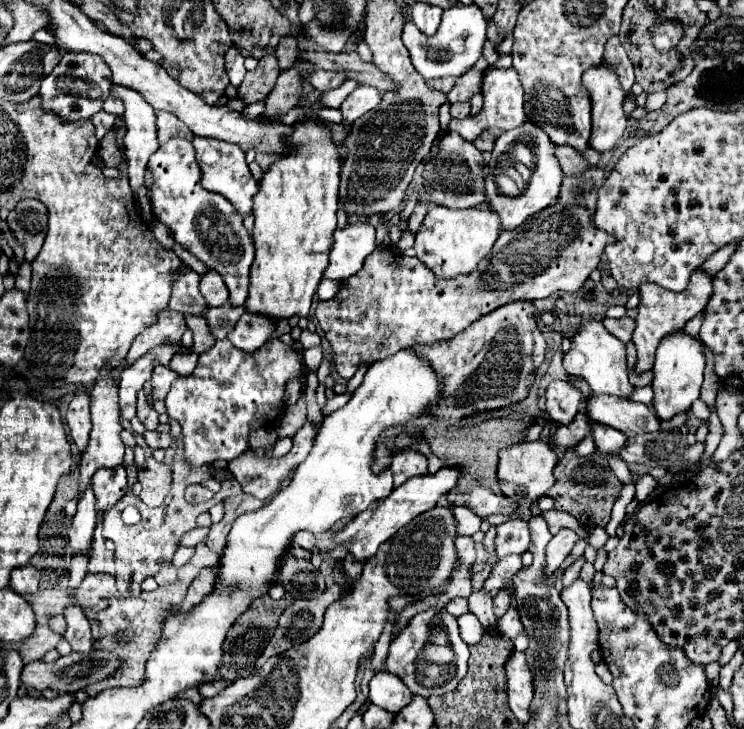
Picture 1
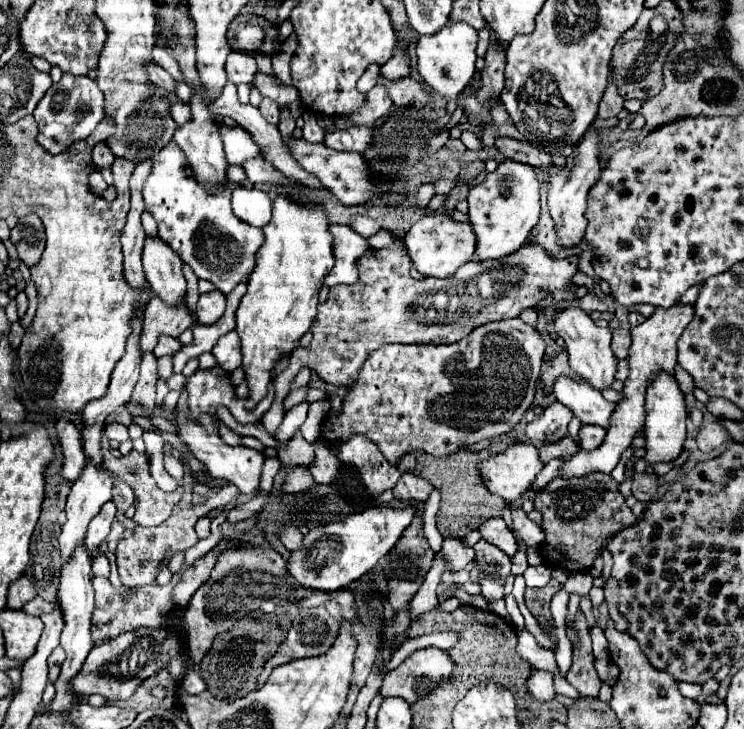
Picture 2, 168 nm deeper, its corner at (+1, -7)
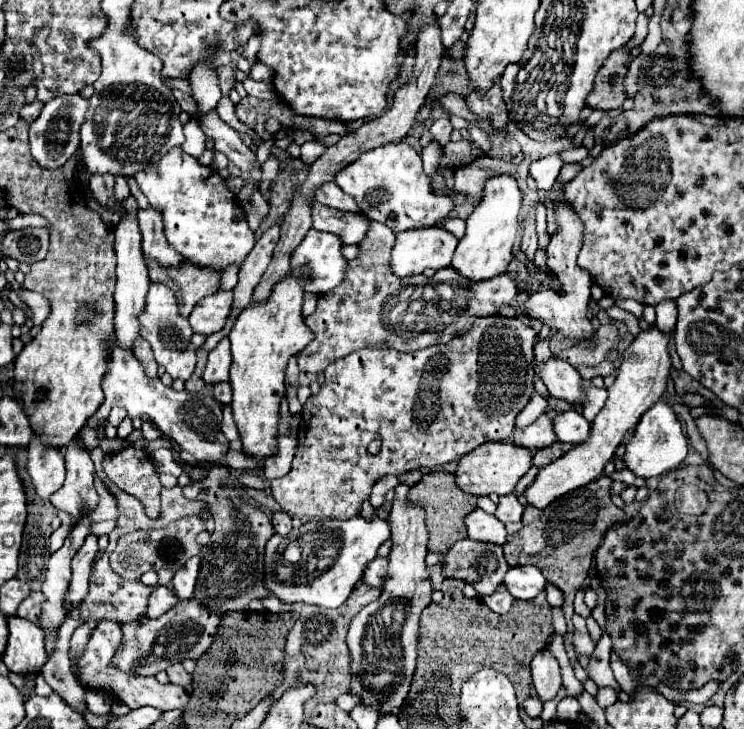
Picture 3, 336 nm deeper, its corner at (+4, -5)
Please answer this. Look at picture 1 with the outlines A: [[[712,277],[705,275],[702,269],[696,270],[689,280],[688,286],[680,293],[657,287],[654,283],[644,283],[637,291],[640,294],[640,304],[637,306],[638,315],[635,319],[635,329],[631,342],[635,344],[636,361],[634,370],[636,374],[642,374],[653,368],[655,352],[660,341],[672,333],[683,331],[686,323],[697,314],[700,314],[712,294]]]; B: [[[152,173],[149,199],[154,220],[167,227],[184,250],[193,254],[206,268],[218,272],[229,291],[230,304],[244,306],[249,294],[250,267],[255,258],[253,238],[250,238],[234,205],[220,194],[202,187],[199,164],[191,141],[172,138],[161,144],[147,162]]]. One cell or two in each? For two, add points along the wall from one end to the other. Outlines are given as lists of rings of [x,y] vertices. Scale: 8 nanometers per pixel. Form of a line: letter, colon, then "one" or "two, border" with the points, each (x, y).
A: one
B: one

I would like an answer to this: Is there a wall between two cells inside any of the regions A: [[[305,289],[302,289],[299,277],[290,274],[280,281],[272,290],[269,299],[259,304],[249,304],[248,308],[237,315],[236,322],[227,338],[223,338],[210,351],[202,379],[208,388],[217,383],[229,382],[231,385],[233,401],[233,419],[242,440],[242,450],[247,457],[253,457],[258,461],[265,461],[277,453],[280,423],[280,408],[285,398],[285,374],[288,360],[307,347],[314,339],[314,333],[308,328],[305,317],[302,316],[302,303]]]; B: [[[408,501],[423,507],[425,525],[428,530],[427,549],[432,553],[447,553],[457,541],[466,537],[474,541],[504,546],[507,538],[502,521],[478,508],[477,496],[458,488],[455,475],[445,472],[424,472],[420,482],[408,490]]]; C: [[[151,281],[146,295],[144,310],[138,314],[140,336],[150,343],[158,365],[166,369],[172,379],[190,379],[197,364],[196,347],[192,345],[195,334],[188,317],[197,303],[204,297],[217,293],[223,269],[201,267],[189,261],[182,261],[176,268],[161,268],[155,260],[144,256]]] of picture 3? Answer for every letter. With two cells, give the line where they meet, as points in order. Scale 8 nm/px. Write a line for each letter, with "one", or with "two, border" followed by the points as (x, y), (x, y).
A: two, border (227, 338), (230, 344), (231, 356), (228, 372), (229, 381)
B: two, border (476, 508), (463, 519), (467, 536)
C: two, border (151, 280), (161, 282), (171, 290), (176, 297), (179, 312), (187, 318)

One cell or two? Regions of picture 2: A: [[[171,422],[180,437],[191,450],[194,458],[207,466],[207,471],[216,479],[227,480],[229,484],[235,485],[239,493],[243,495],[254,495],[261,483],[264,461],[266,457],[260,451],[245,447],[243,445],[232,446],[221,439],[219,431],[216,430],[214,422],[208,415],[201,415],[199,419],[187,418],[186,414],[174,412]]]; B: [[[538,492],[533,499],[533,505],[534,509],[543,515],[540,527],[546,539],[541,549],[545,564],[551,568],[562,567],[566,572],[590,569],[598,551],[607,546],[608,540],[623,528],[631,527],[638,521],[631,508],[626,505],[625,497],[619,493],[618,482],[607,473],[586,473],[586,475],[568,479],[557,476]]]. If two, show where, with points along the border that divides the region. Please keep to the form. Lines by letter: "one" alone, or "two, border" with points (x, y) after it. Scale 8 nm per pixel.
A: one
B: one

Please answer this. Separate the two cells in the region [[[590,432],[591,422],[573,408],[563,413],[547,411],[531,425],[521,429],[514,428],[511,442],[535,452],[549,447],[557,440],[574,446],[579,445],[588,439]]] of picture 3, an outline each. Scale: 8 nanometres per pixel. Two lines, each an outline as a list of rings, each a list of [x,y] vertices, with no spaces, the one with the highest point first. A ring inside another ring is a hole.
[[[573,408],[563,413],[550,411],[550,416],[556,440],[575,446],[588,439],[591,432],[591,422],[588,422]]]
[[[550,411],[544,412],[538,420],[527,427],[514,428],[511,436],[513,444],[525,447],[530,452],[549,447],[556,441]]]

